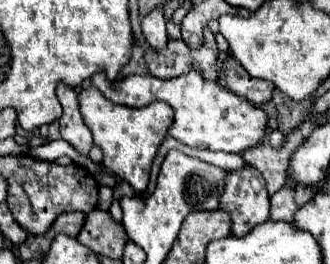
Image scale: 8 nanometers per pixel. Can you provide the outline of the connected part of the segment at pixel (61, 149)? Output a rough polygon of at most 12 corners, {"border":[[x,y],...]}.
{"border":[[63,139],[51,141],[27,154],[55,161],[66,155],[92,174],[102,172],[100,164],[80,154]]}

